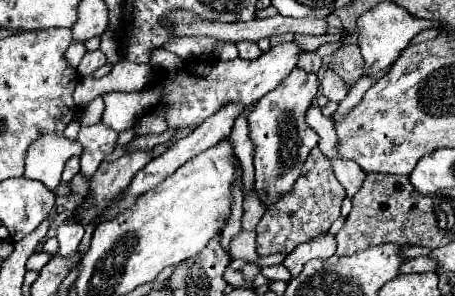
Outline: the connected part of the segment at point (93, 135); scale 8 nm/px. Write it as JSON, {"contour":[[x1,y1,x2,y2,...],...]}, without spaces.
{"contour":[[98,122,96,126,82,128,78,132,76,142,84,146,84,154,80,156,80,172,86,178,92,178,94,170,98,170,104,156,108,156,114,150,116,138,118,138,118,132,106,128,102,122]]}

